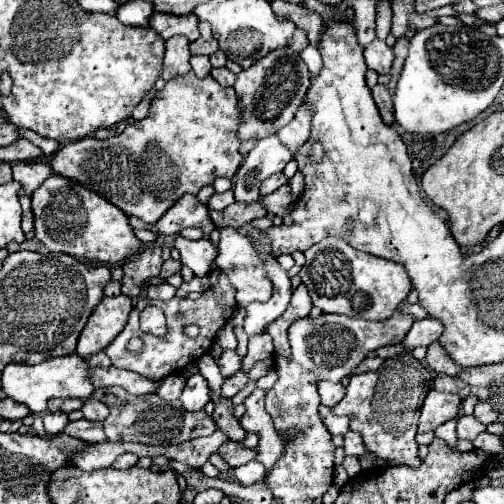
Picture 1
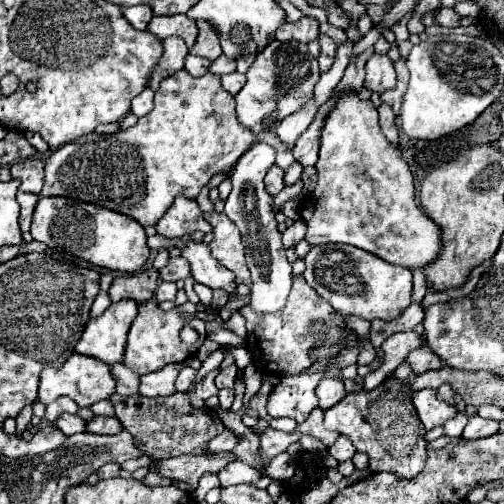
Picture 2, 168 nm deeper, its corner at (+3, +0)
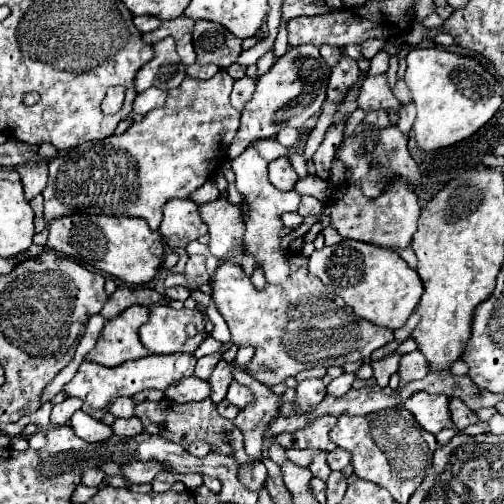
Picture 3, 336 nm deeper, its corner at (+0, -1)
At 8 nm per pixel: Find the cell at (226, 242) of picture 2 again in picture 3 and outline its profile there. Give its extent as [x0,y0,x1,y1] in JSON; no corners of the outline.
[199,199,245,265]

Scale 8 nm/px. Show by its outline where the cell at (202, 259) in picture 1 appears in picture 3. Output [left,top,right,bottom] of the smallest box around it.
[211,253,395,387]

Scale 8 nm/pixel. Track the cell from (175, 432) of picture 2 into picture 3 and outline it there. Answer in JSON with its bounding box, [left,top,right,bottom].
[135,399,267,491]

